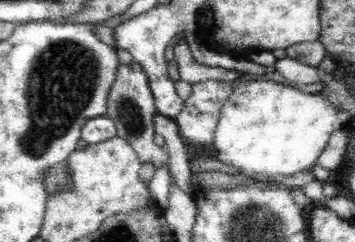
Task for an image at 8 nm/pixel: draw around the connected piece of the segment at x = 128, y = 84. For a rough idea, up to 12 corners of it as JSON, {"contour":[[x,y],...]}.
{"contour":[[119,65],[106,115],[141,162],[168,163],[141,65]]}

